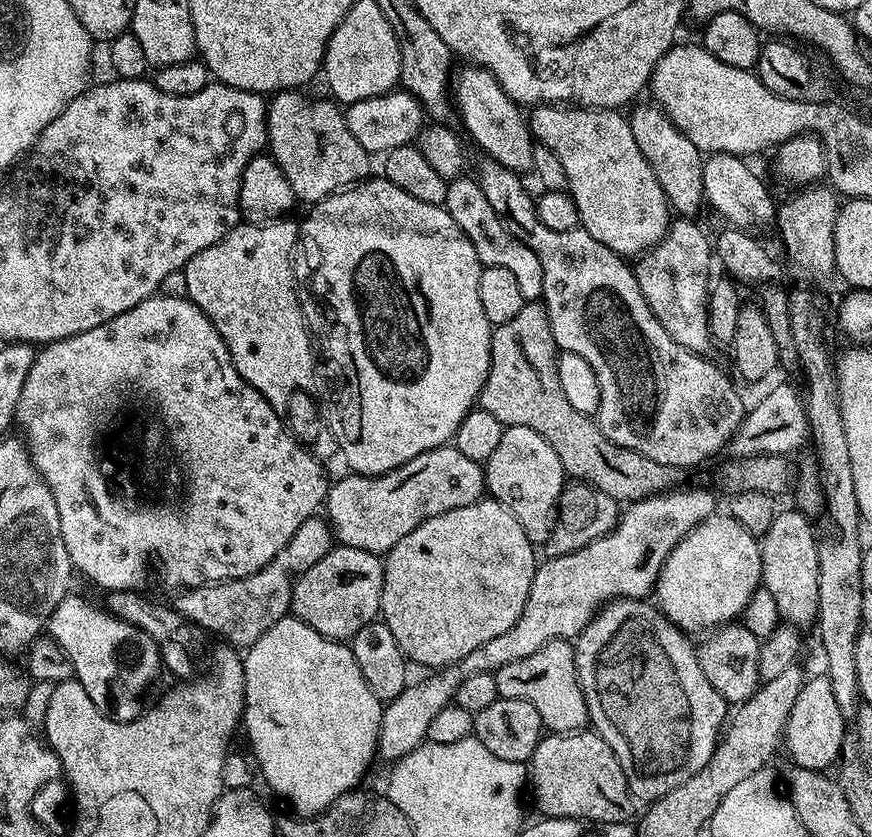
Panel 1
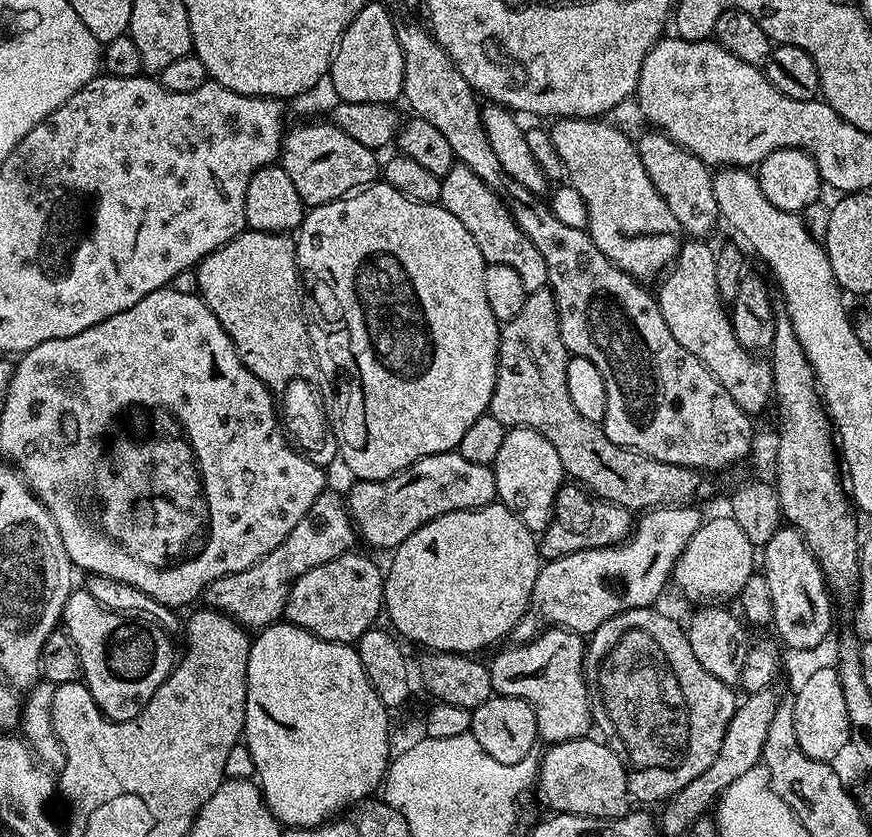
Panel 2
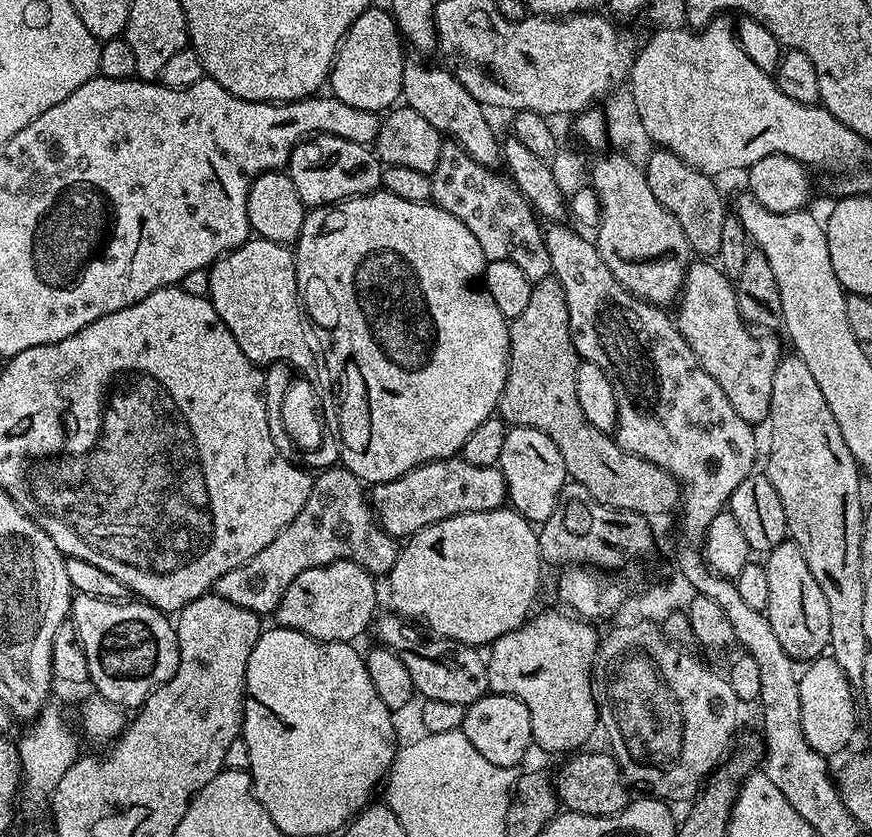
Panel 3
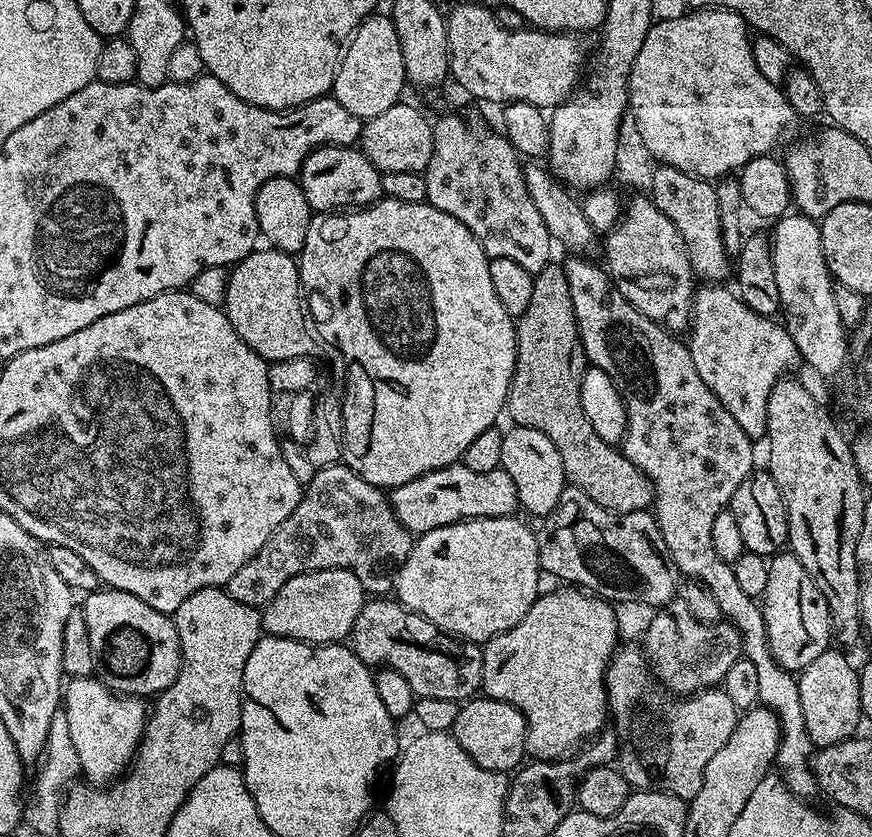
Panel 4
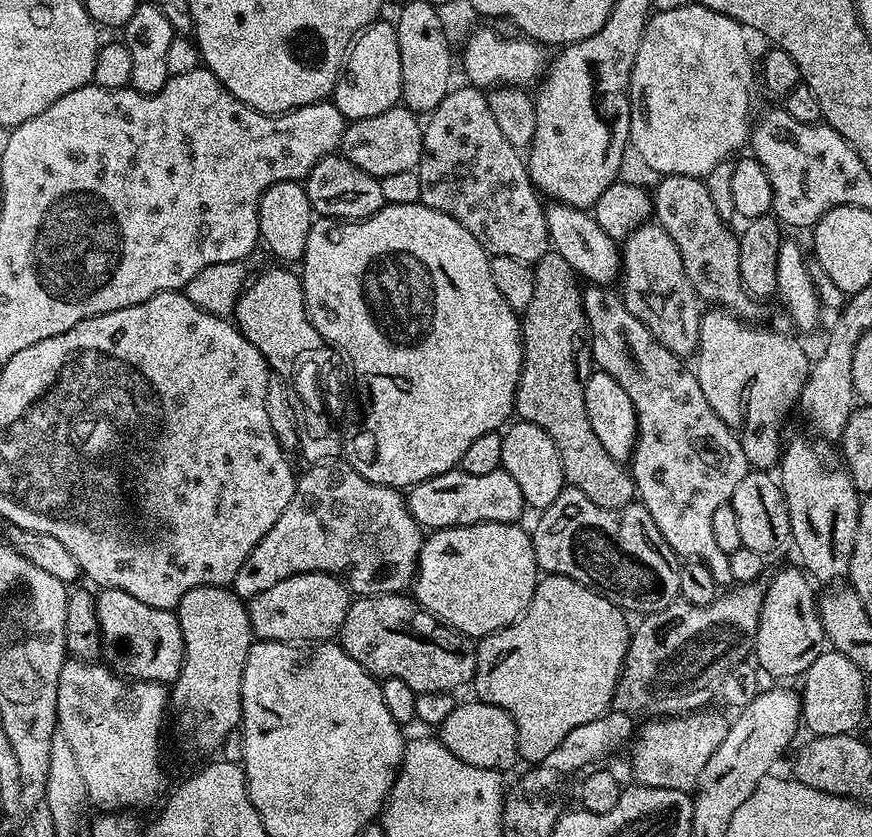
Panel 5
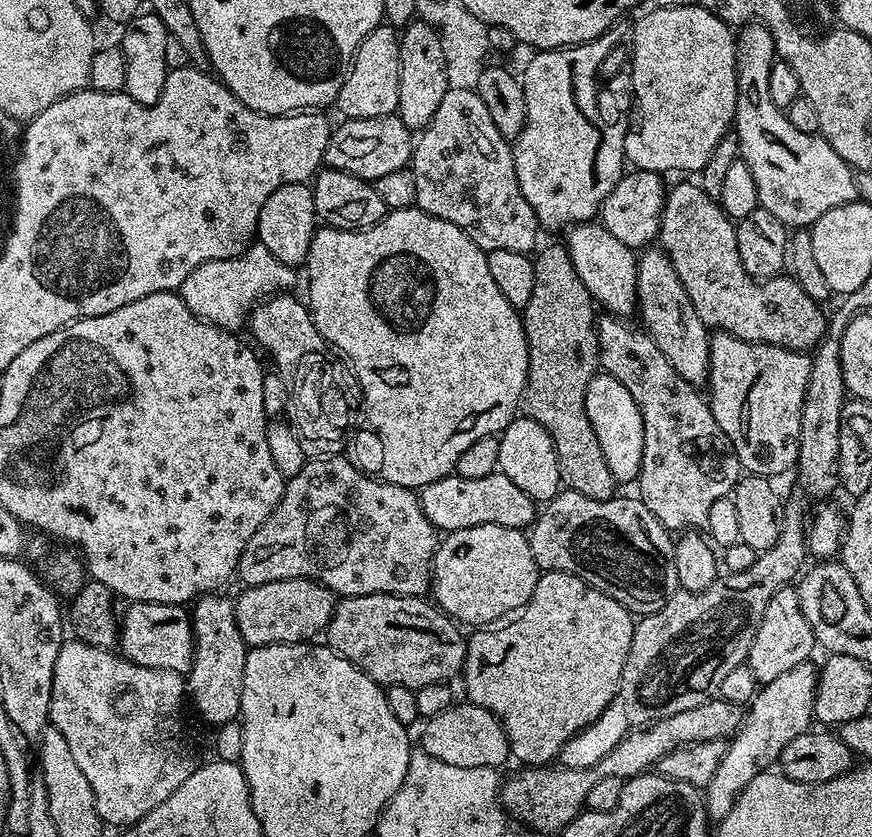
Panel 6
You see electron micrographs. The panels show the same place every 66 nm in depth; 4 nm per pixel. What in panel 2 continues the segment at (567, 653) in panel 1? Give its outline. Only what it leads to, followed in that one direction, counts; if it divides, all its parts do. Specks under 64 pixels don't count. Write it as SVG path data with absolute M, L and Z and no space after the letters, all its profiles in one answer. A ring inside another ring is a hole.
M549 628L527 644L511 647L490 660L493 693L525 700L536 715L537 737L549 745L587 737L594 721L584 680L585 637L568 628Z

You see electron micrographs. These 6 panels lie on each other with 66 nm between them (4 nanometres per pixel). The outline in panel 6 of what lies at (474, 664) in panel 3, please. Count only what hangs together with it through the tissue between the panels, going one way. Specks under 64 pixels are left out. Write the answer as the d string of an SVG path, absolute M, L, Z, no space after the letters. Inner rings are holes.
M394 594L345 596L337 603L330 618L326 629L326 643L339 656L363 670L374 683L381 686L397 684L418 689L431 684L455 681L455 676L457 679L463 673L468 642L465 633L462 634L459 630L461 631L431 599L422 596Z

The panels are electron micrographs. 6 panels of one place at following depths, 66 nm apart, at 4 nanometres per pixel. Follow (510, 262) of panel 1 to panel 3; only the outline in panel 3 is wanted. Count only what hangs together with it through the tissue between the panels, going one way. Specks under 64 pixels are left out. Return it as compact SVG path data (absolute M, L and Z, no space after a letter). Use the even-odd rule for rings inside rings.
M455 142L445 143L438 166L434 166L430 175L431 203L446 210L446 214L454 214L454 218L458 218L458 222L462 222L462 226L478 238L485 261L514 262L514 266L519 266L522 274L533 282L552 275L550 254L544 245L542 224L539 224L541 221L528 199L516 189L507 175L482 166Z

